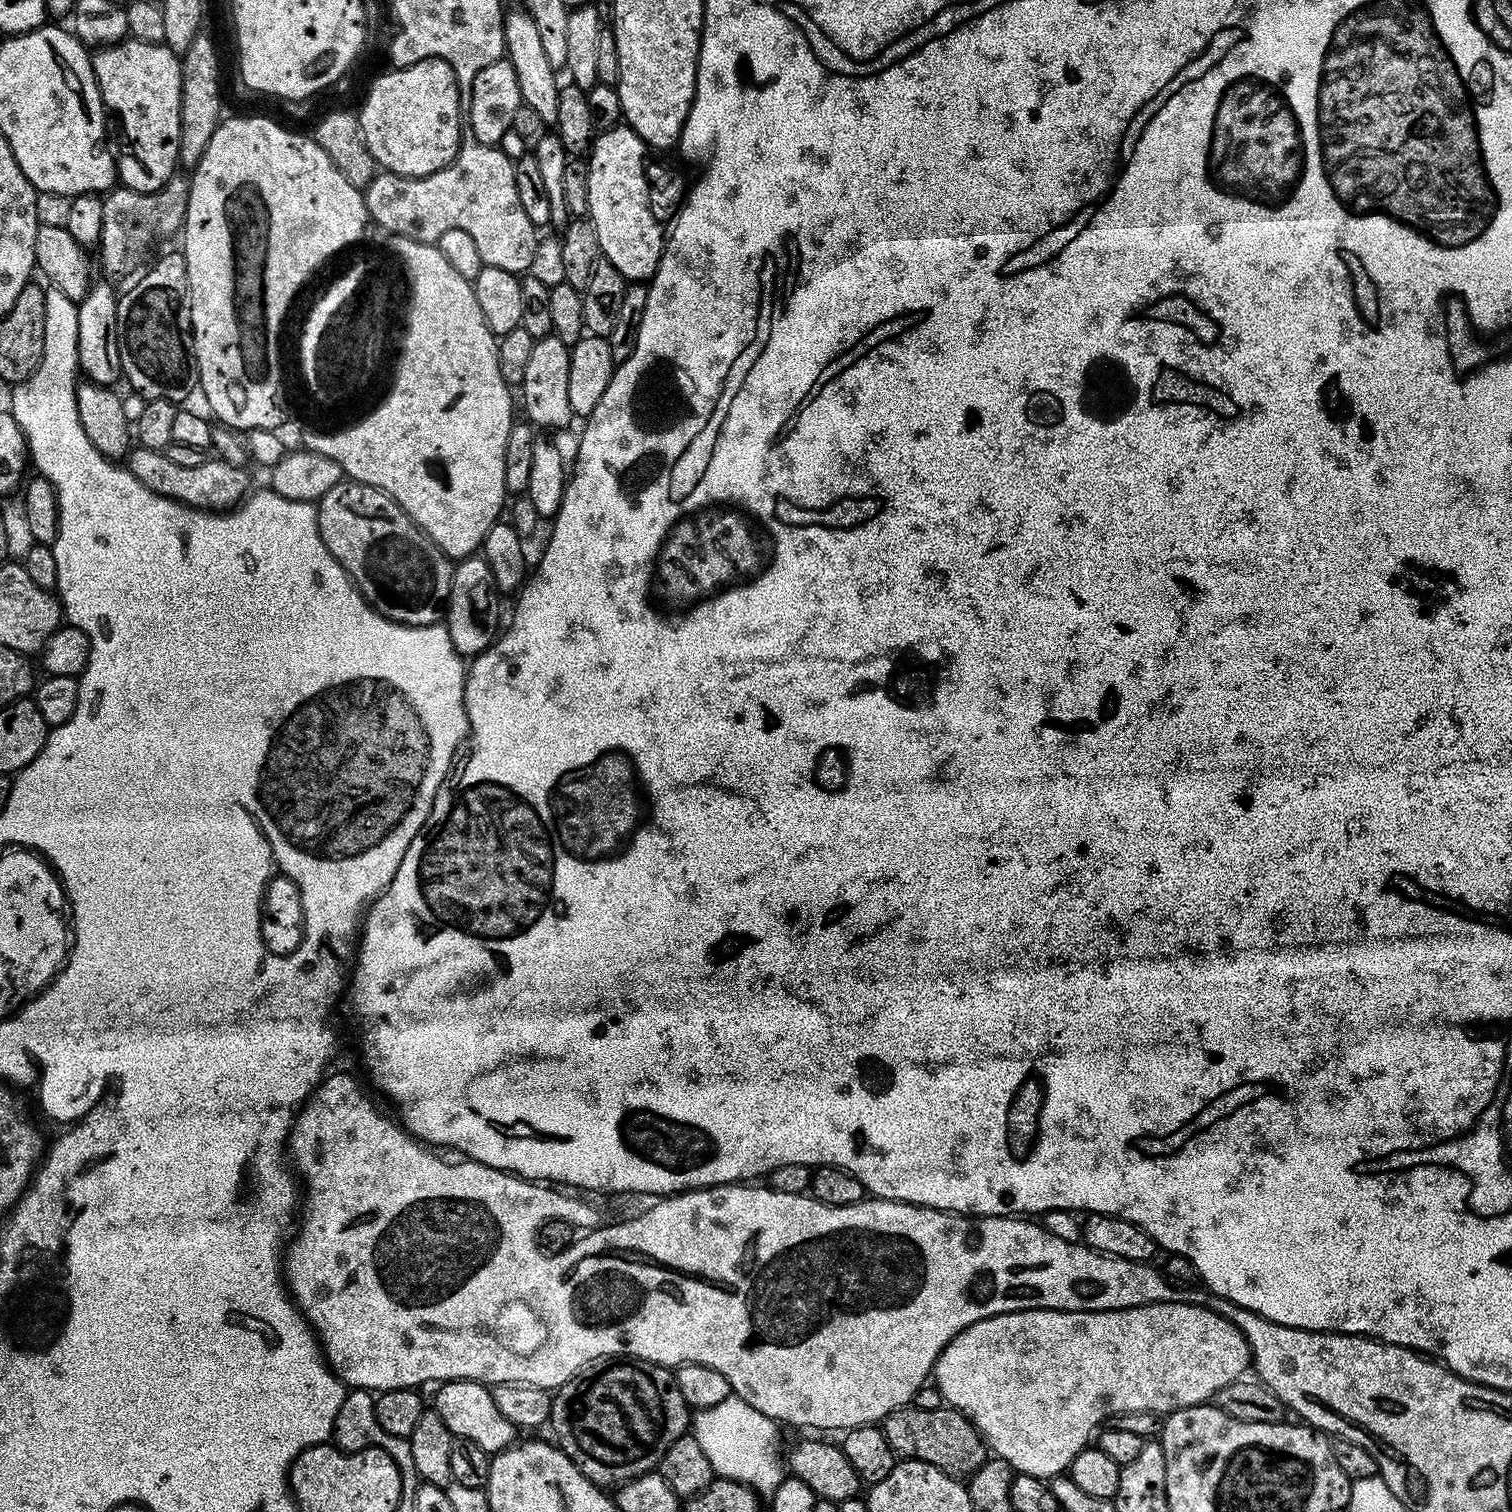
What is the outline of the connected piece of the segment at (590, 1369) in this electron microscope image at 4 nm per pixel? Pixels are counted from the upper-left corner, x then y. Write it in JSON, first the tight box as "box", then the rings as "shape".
{"box":[551,1358,690,1490],"shape":[[[616,1358],[585,1367],[573,1380],[567,1380],[562,1387],[555,1389],[551,1428],[560,1451],[575,1462],[582,1475],[591,1484],[608,1490],[653,1471],[666,1450],[670,1450],[670,1446],[689,1431],[690,1409],[686,1398],[682,1398],[682,1390],[678,1390],[673,1369],[648,1360]]]}

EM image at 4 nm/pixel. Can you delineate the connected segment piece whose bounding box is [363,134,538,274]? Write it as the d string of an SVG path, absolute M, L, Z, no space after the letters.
M468 134L461 139L460 149L452 163L434 174L399 176L393 172L377 171L376 177L363 189L366 210L371 221L378 226L422 243L436 244L442 234L446 234L446 230L466 230L466 234L470 234L470 238L474 238L478 245L478 254L482 254L484 265L524 274L529 271L534 259L538 228L530 222L530 218L526 218L526 210L522 210L522 202L518 199L518 186L514 186L515 169L515 163L506 158L506 154L502 154L499 146L483 144Z

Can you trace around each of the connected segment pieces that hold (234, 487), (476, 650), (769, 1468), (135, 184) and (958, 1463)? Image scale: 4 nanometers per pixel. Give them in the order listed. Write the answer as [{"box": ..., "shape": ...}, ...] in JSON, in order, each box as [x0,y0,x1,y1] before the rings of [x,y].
[{"box":[126,446,250,512],"shape":[[[136,446],[126,457],[126,467],[130,474],[134,474],[134,478],[138,478],[138,482],[142,482],[159,496],[209,512],[235,509],[250,492],[247,471],[219,458],[205,458],[202,466],[177,466],[170,462],[167,451],[159,452]]]},{"box":[446,555,501,658],"shape":[[[483,555],[466,556],[453,567],[452,585],[446,605],[446,627],[450,642],[460,657],[475,658],[492,647],[501,627],[499,599],[501,597],[496,591],[494,574],[490,574],[490,566]]]},{"box":[694,1394,786,1498],"shape":[[[735,1394],[729,1396],[726,1402],[718,1402],[718,1406],[699,1409],[694,1416],[694,1435],[698,1446],[702,1446],[703,1452],[706,1453],[706,1458],[710,1458],[713,1473],[725,1480],[744,1484],[764,1498],[771,1497],[772,1492],[778,1490],[786,1475],[785,1461],[784,1464],[780,1461],[779,1430],[781,1431],[777,1421],[766,1418],[766,1414],[754,1410],[754,1406],[740,1400]]]},{"box":[92,38,181,193],"shape":[[[125,38],[92,56],[92,69],[105,109],[120,119],[124,149],[115,157],[119,183],[133,193],[159,192],[178,168],[180,137],[181,57],[167,44]]]},{"box":[882,1406,990,1478],"shape":[[[913,1406],[895,1408],[884,1417],[882,1431],[897,1457],[938,1466],[938,1470],[948,1476],[970,1478],[990,1456],[978,1429],[955,1408],[947,1406],[936,1410],[922,1410]]]}]

